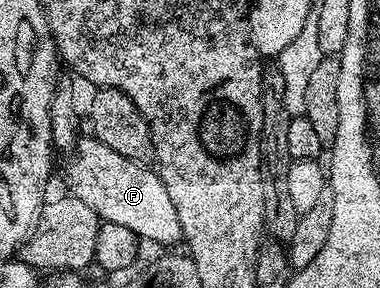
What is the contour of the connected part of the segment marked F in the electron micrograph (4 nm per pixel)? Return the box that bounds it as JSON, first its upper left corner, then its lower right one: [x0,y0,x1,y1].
[65,137,182,247]

